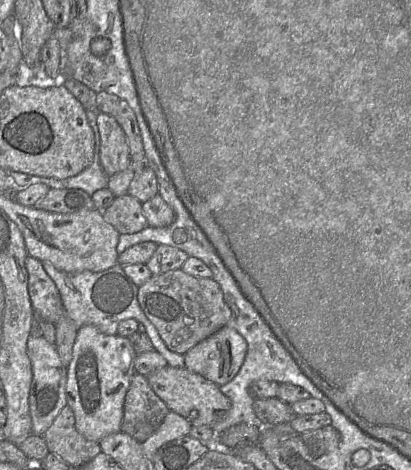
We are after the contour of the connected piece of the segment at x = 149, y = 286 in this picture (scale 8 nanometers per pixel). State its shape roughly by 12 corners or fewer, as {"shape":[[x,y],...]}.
{"shape":[[177,269],[138,287],[167,348],[185,355],[227,326],[219,284]]}

